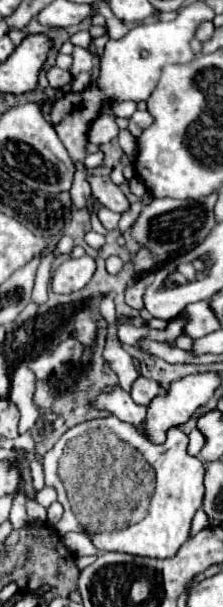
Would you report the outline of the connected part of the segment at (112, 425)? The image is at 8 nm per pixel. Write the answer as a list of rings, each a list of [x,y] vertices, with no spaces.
[[[109,415],[105,419],[95,419],[95,421],[87,421],[87,423],[81,423],[73,429],[69,429],[61,439],[65,439],[63,447],[55,447],[59,451],[55,451],[55,457],[51,461],[51,451],[45,453],[43,457],[43,469],[45,469],[45,483],[47,485],[53,485],[57,491],[63,491],[61,495],[65,495],[63,501],[63,507],[65,507],[65,513],[63,513],[63,519],[59,523],[53,525],[53,529],[57,531],[57,535],[63,536],[63,533],[83,531],[83,527],[77,523],[77,519],[71,515],[71,505],[67,501],[67,493],[63,489],[63,483],[57,475],[57,467],[59,467],[59,455],[61,451],[67,447],[67,443],[77,437],[77,435],[83,435],[83,433],[89,433],[89,431],[97,431],[97,429],[109,429],[111,433],[115,433],[121,441],[129,443],[131,447],[135,447],[145,463],[151,467],[151,471],[155,473],[155,479],[153,479],[153,491],[147,491],[145,489],[145,499],[149,501],[147,505],[147,513],[145,513],[145,519],[127,527],[127,529],[121,529],[121,531],[113,531],[113,533],[95,533],[91,535],[91,541],[93,545],[99,549],[99,551],[117,551],[117,553],[129,553],[129,555],[141,555],[141,557],[175,557],[179,547],[189,539],[189,531],[191,531],[191,519],[195,515],[195,511],[201,507],[203,503],[203,493],[205,493],[205,487],[203,487],[203,477],[205,477],[205,467],[203,467],[203,461],[199,461],[197,457],[191,457],[187,453],[187,435],[181,431],[181,429],[169,429],[167,433],[167,441],[161,443],[161,445],[153,445],[151,441],[145,441],[145,437],[141,437],[141,433],[137,433],[137,429],[129,423],[123,423],[119,421],[117,417]]]

